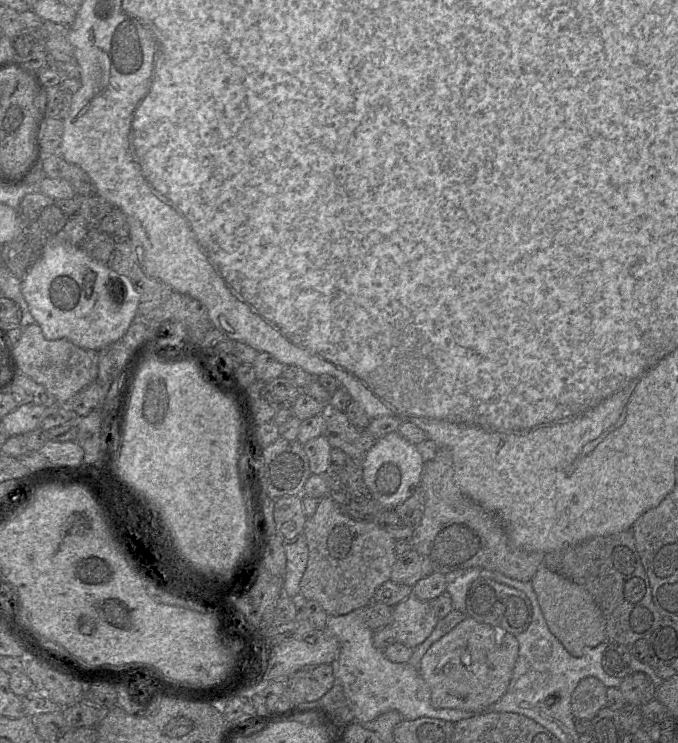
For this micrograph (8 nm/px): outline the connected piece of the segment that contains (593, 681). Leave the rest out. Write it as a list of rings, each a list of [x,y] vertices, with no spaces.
[[[596,677],[583,678],[571,696],[571,712],[574,718],[591,720],[607,705],[607,687]]]

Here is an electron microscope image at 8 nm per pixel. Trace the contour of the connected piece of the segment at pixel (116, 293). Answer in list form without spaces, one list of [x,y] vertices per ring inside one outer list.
[[[81,245],[47,247],[21,280],[21,291],[46,339],[66,339],[78,347],[99,351],[120,341],[139,316],[140,295],[108,263],[93,259]]]

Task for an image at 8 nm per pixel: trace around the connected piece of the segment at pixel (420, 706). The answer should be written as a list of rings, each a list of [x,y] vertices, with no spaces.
[[[358,608],[348,614],[330,616],[326,624],[326,630],[334,635],[340,644],[340,652],[336,660],[336,683],[339,683],[348,699],[354,721],[366,723],[375,720],[378,716],[388,711],[398,711],[403,720],[415,720],[421,717],[438,718],[444,721],[456,723],[462,719],[470,718],[482,712],[466,712],[462,710],[443,708],[436,709],[431,705],[431,691],[429,685],[419,673],[419,668],[408,663],[396,663],[386,658],[382,650],[373,645],[373,632],[366,624],[365,609]]]

